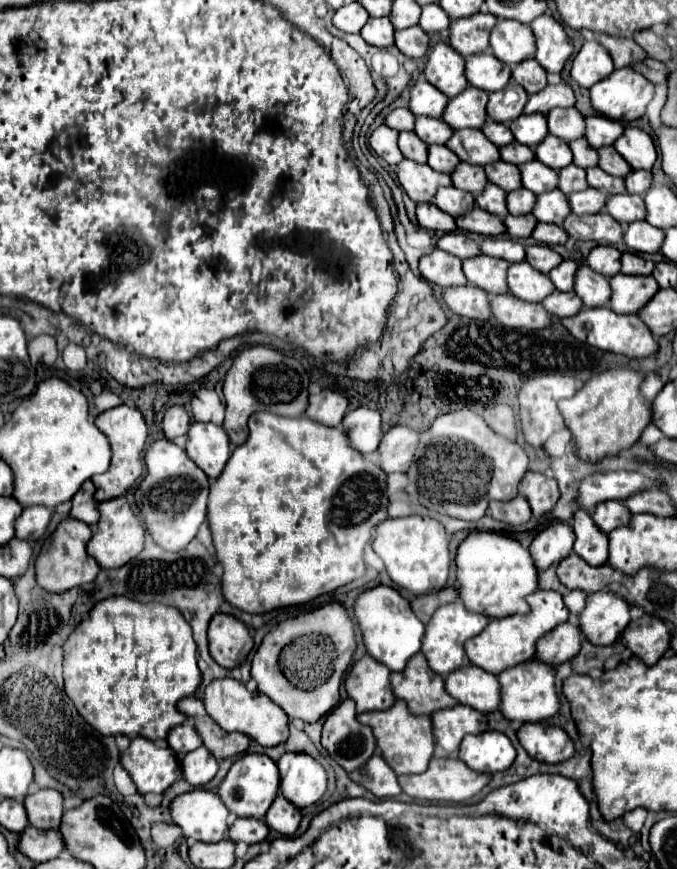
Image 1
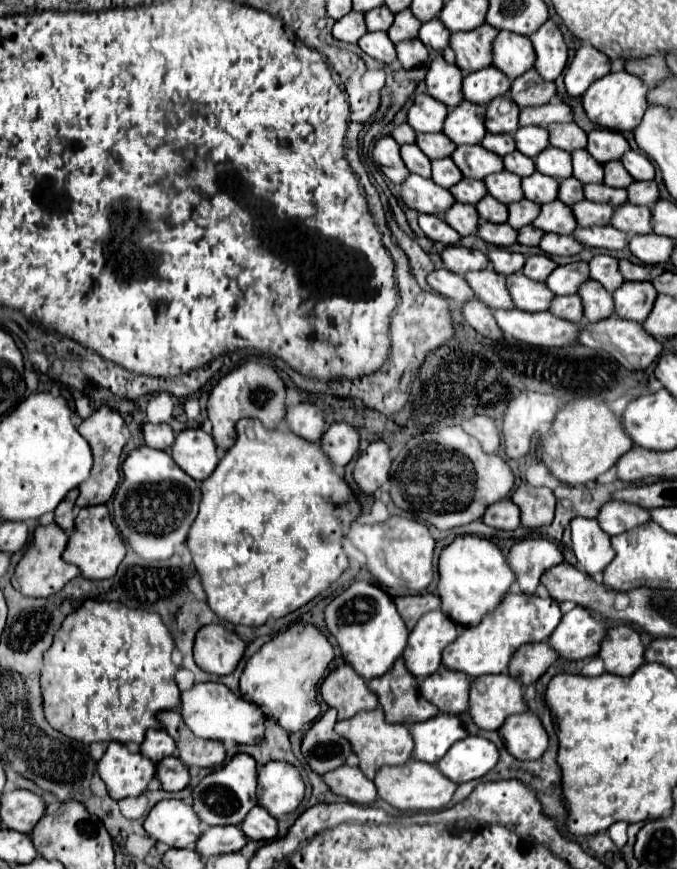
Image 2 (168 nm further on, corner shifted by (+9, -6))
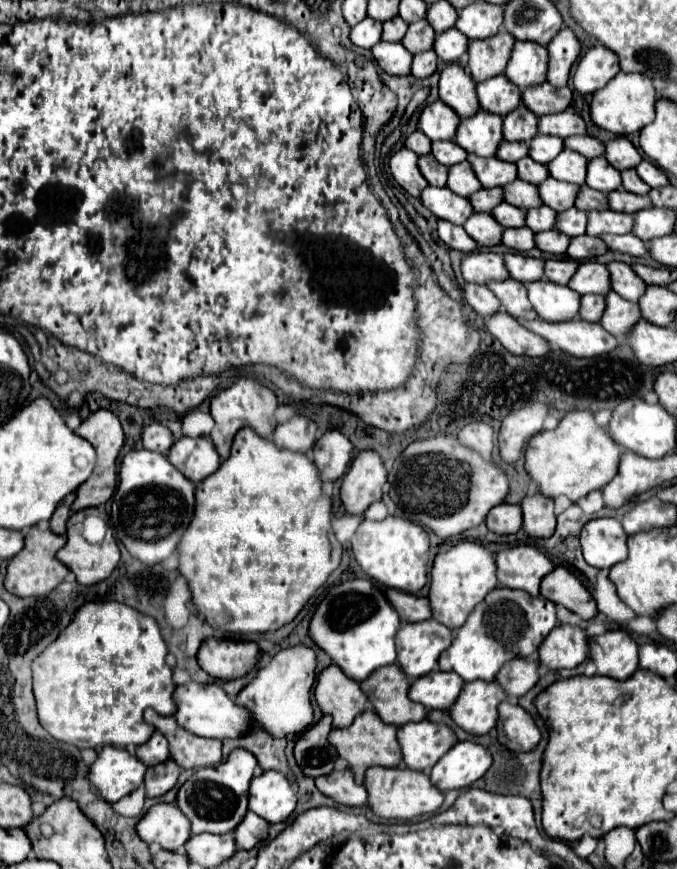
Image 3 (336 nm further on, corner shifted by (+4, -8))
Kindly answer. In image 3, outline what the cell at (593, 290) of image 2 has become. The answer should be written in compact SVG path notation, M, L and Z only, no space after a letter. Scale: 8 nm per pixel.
M610 292L606 296L606 312L604 312L600 324L610 334L614 334L620 342L624 342L624 338L632 330L632 324L640 322L640 320L642 320L642 316L640 316L640 308L636 302L628 302L628 300L620 298L616 292Z

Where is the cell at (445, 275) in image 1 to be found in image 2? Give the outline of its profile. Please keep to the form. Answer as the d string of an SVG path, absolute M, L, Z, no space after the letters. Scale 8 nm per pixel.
M437 268L437 270L433 270L433 272L427 276L427 282L429 282L429 286L431 286L437 294L441 294L441 296L457 302L457 304L465 304L467 300L473 298L473 290L471 290L469 284L465 282L465 278L463 278L461 274L455 274L455 272L447 270L447 268Z

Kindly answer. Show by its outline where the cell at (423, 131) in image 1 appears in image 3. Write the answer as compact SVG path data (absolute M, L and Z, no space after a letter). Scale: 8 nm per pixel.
M454 140L432 142L432 154L444 166L454 166L468 158L468 152L464 152L464 148L460 148Z

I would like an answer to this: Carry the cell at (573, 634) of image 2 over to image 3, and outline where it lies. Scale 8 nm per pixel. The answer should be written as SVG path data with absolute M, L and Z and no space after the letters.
M556 626L538 652L540 666L550 670L576 668L588 658L588 638L578 626Z

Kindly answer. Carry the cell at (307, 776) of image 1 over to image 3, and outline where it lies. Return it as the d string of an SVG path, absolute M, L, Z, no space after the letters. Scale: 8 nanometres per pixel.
M276 770L262 772L250 780L248 810L266 822L284 822L296 808L296 792L284 774Z

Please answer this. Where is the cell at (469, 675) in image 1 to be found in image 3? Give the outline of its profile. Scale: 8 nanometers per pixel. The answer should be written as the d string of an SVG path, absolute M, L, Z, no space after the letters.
M434 670L428 672L428 676L420 676L420 680L412 682L412 700L424 704L432 710L448 710L454 700L458 698L460 690L464 686L464 680L452 672Z

